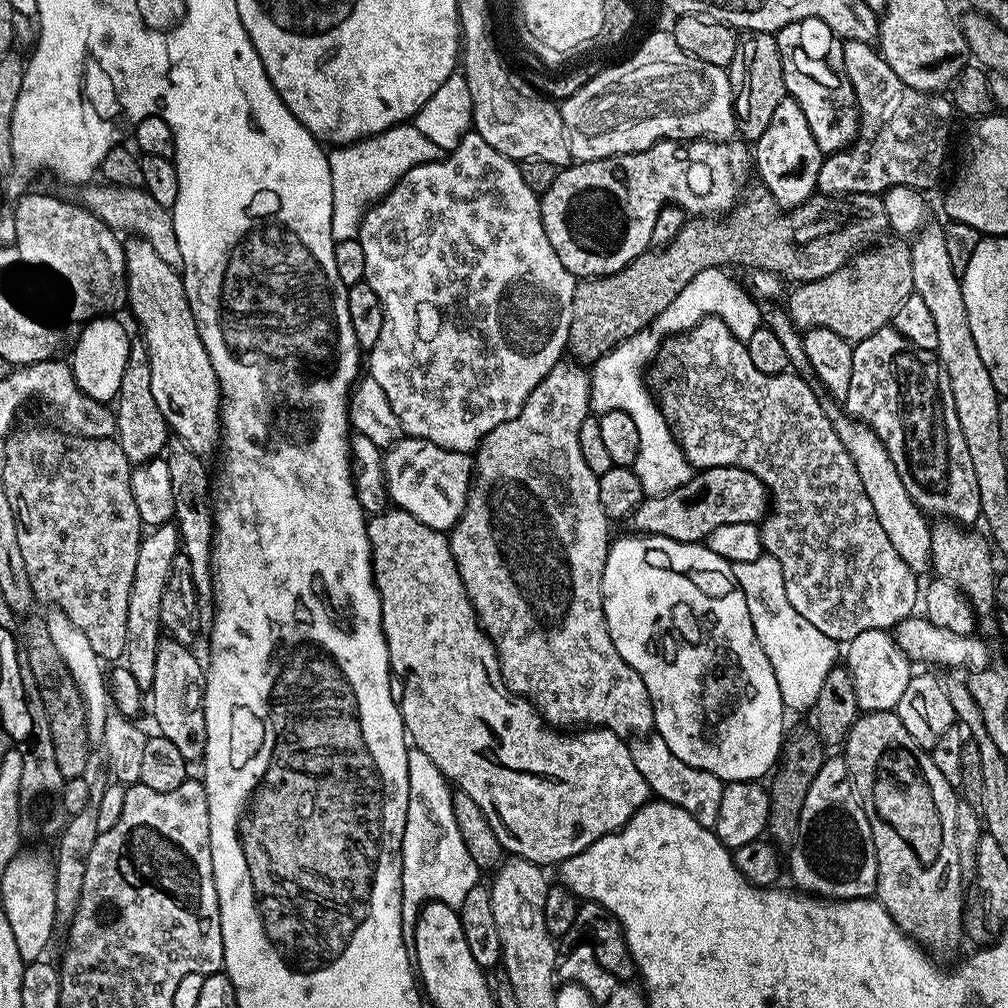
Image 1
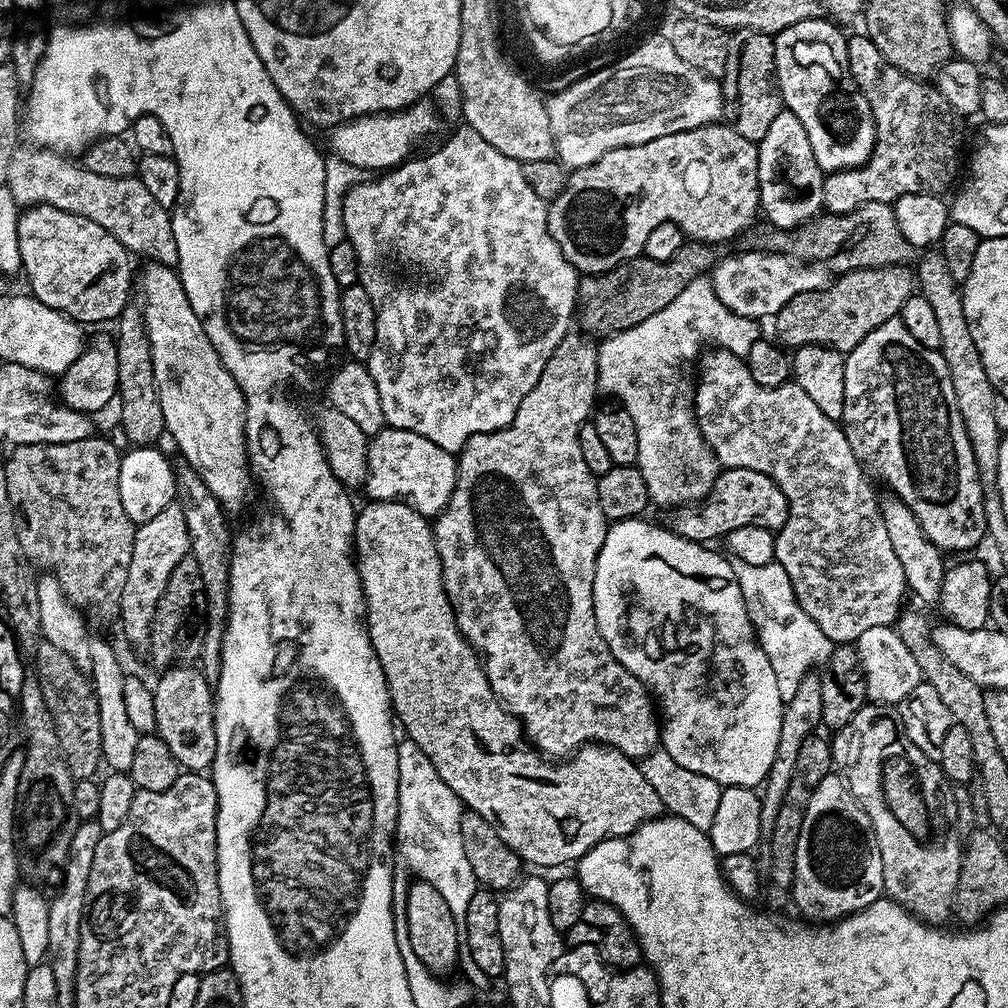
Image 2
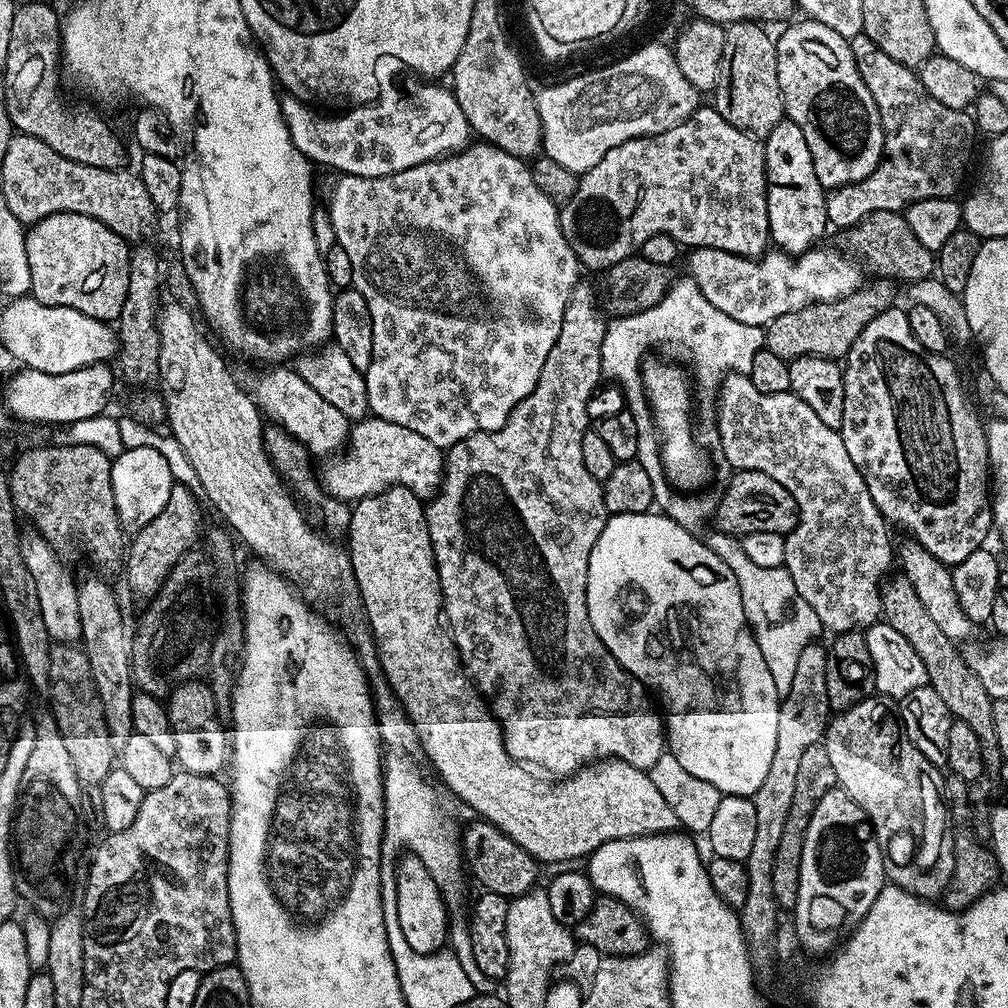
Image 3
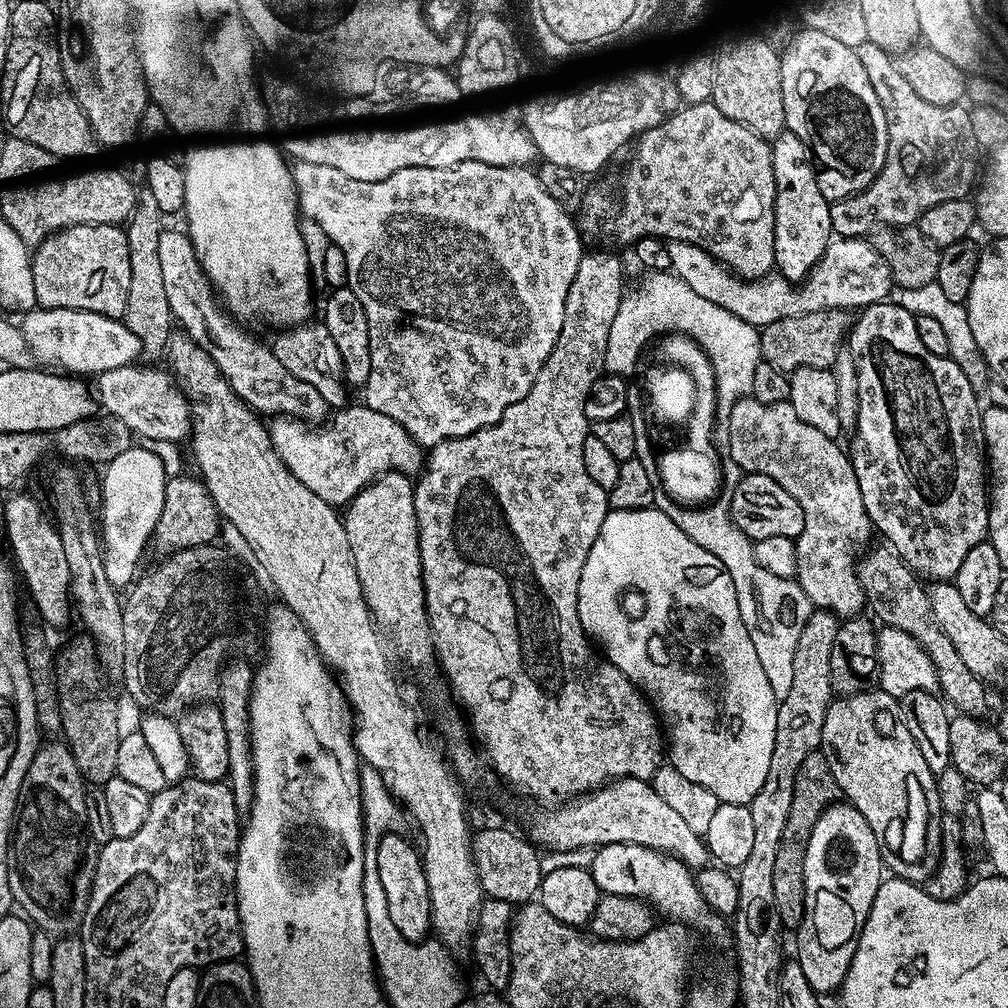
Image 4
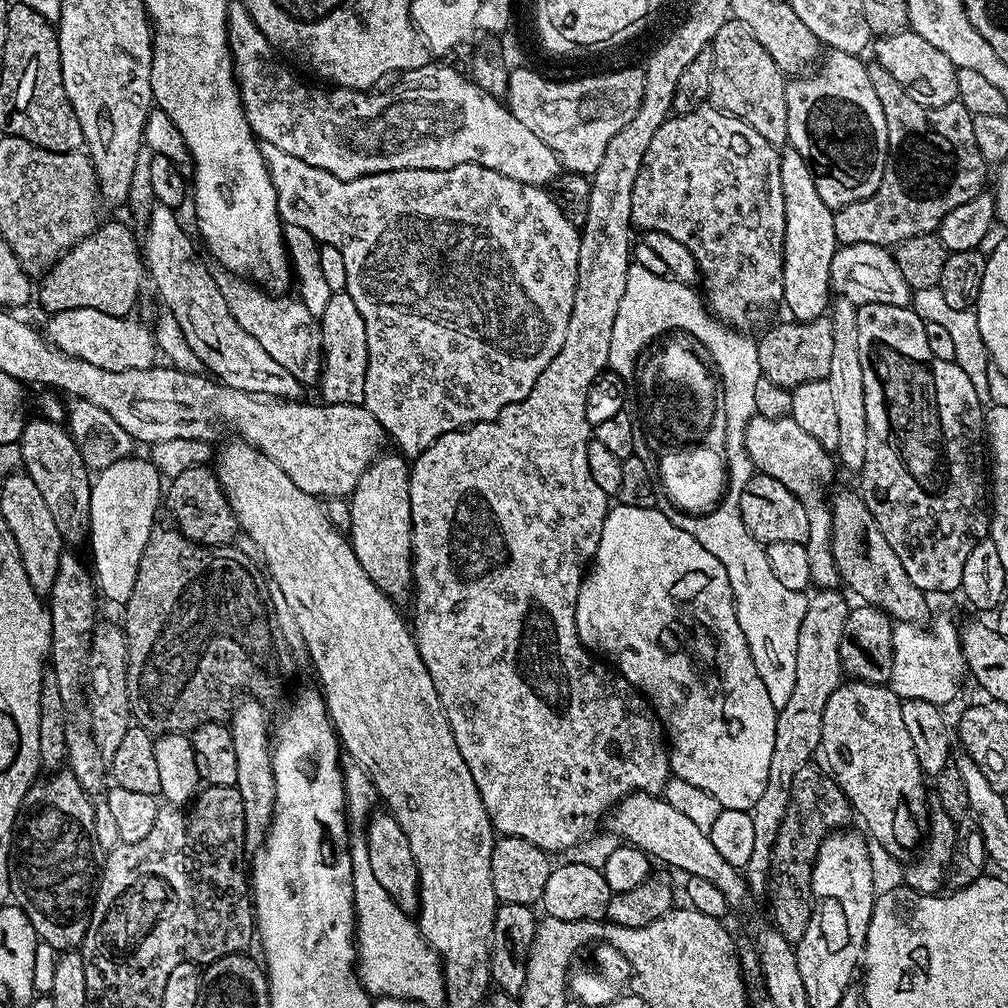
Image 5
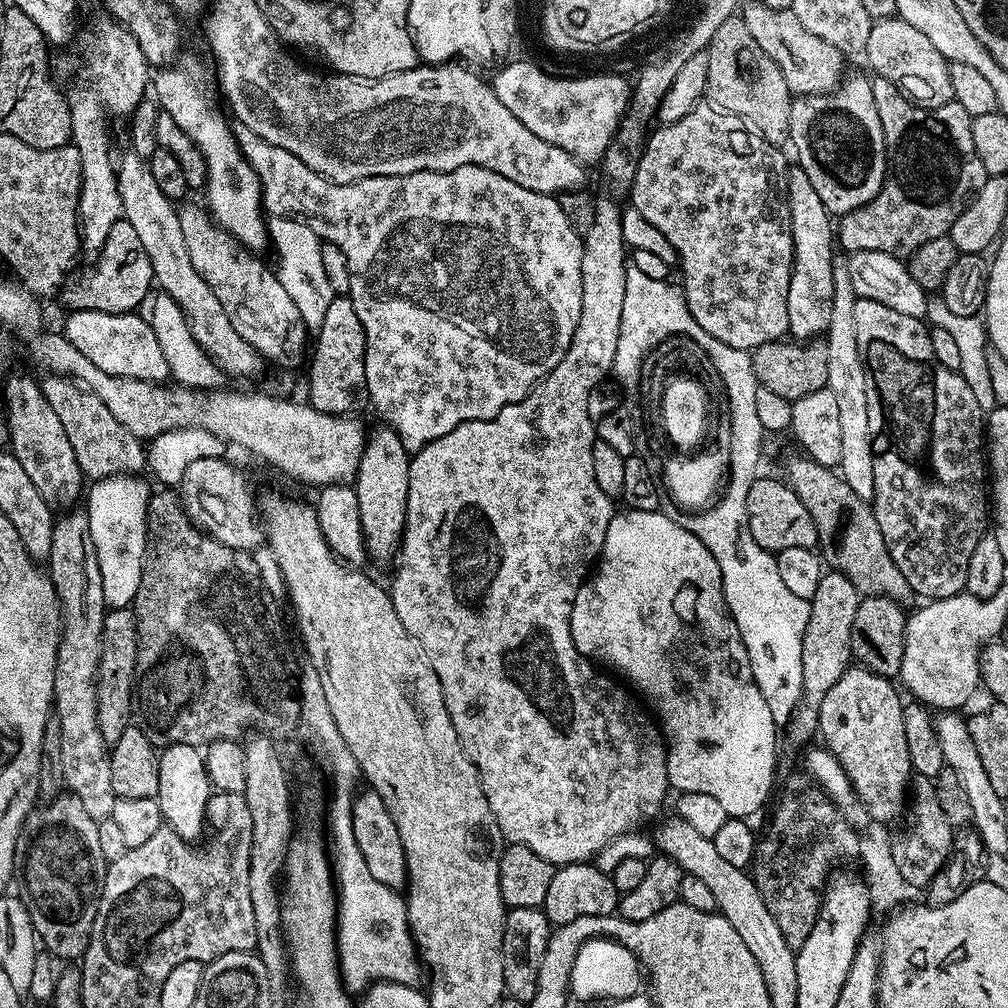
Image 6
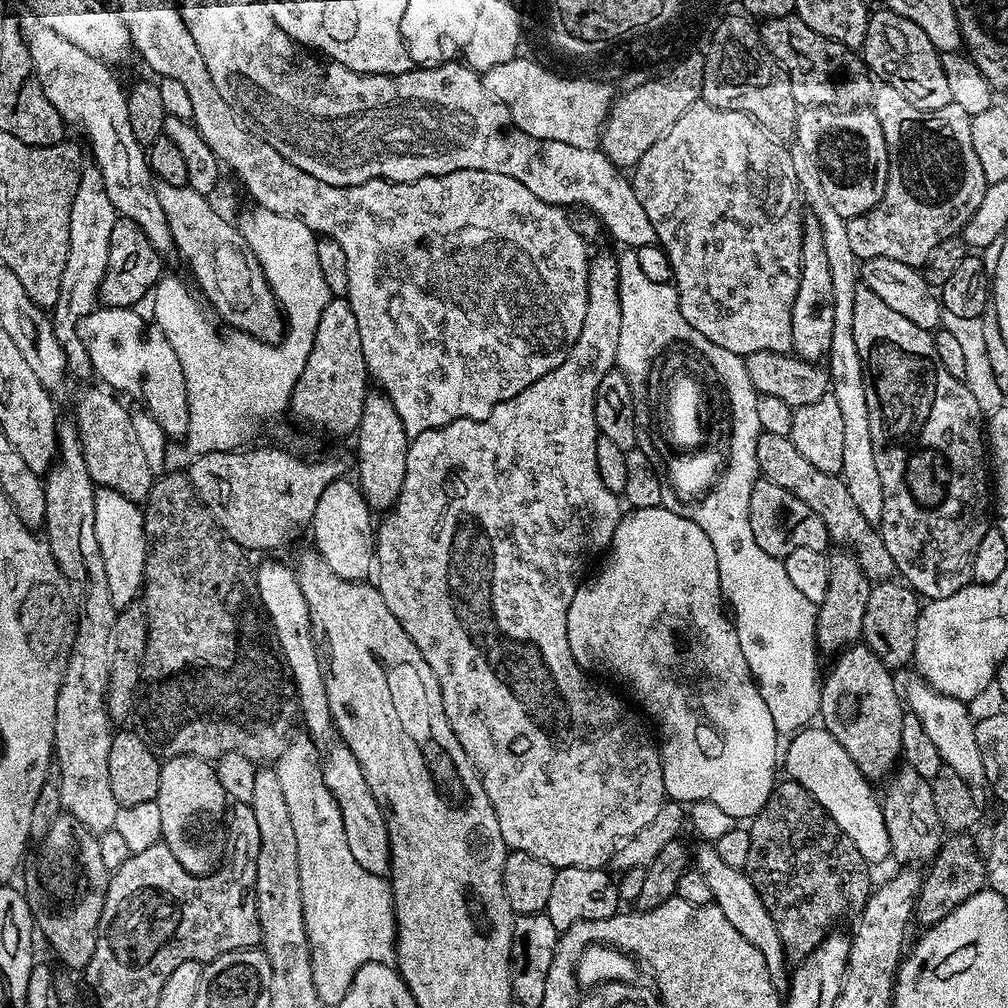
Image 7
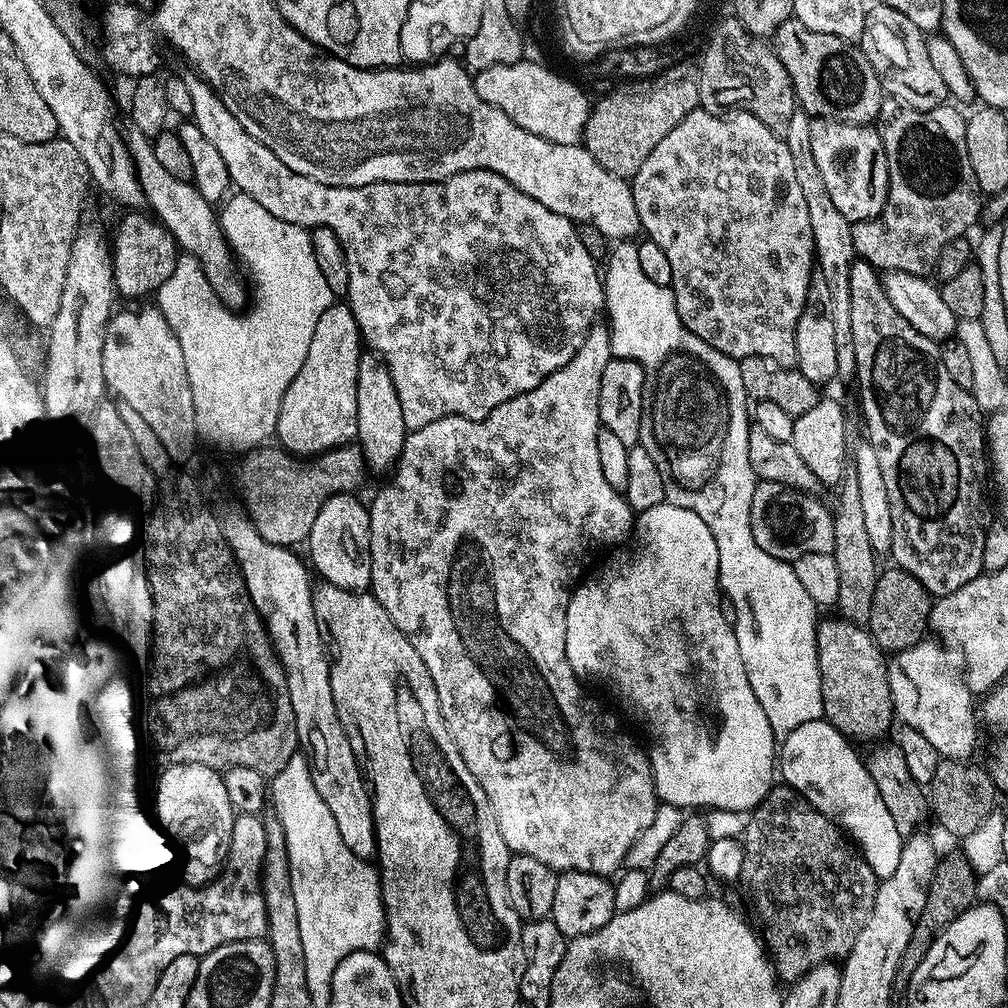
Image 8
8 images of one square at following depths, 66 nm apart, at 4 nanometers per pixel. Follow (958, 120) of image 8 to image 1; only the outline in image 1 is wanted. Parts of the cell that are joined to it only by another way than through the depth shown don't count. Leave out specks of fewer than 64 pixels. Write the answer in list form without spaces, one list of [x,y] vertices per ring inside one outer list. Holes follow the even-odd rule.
[[[845,40],[842,62],[850,86],[854,86],[856,105],[860,108],[860,130],[854,143],[843,152],[825,155],[818,170],[817,189],[833,198],[847,198],[858,194],[875,196],[894,186],[908,186],[917,190],[932,188],[944,172],[944,159],[948,156],[948,135],[952,132],[954,105],[947,95],[914,90],[890,70],[883,56],[872,44],[861,40]]]

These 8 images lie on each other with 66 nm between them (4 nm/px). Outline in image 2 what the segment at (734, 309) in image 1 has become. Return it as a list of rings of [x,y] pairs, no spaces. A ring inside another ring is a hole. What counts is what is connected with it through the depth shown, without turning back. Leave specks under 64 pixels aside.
[[[702,275],[690,282],[690,286],[686,286],[686,290],[682,290],[682,294],[678,294],[678,298],[670,302],[670,306],[658,310],[658,314],[650,314],[646,322],[638,322],[638,326],[630,326],[630,330],[615,332],[613,336],[603,337],[599,341],[596,349],[598,388],[603,395],[605,392],[608,396],[617,396],[620,399],[617,401],[627,410],[630,418],[634,418],[634,426],[638,426],[638,458],[635,467],[640,469],[642,478],[646,478],[648,498],[653,505],[661,504],[665,510],[671,509],[677,503],[676,492],[706,494],[722,471],[720,461],[712,453],[712,447],[704,441],[700,425],[696,423],[693,377],[691,380],[687,371],[672,374],[668,370],[670,362],[680,362],[678,366],[687,369],[701,355],[702,350],[712,345],[717,349],[733,352],[735,356],[747,357],[750,346],[761,339],[760,327],[749,316],[734,314],[725,306],[714,294],[711,279]]]

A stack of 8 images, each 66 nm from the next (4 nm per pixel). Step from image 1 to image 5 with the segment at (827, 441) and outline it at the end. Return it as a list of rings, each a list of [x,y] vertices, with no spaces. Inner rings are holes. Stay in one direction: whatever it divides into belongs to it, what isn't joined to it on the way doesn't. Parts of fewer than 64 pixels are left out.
[[[755,415],[746,426],[743,437],[744,449],[753,469],[782,482],[786,490],[799,498],[806,510],[806,518],[810,518],[810,534],[806,547],[810,558],[812,584],[820,588],[836,588],[838,577],[832,557],[832,509],[826,499],[826,492],[824,496],[824,487],[835,478],[836,468],[838,469],[833,453],[823,448],[818,438],[810,438],[810,434],[806,434],[806,430],[802,430],[802,426],[798,426],[798,422],[794,422],[791,416],[771,420]]]

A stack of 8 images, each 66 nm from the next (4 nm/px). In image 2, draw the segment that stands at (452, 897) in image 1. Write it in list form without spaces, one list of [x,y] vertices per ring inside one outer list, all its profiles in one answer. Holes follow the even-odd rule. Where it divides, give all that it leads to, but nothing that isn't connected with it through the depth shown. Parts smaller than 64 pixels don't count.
[[[401,739],[397,743],[398,750],[398,818],[396,819],[396,839],[394,841],[395,851],[398,853],[398,860],[404,863],[406,871],[416,880],[425,880],[442,899],[446,901],[446,907],[450,914],[454,914],[454,922],[463,926],[466,922],[466,910],[470,910],[470,898],[478,890],[474,870],[470,870],[470,862],[466,858],[466,850],[462,850],[462,814],[466,811],[461,804],[458,794],[442,782],[438,770],[434,770],[434,762],[418,750],[413,740]]]

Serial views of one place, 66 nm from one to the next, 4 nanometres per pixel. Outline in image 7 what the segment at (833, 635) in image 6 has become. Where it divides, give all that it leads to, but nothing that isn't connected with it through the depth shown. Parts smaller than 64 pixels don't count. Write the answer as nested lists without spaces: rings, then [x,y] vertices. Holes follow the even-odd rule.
[[[851,551],[834,552],[828,556],[830,586],[826,586],[826,598],[822,598],[816,609],[816,646],[821,653],[839,654],[862,637],[862,617],[866,614],[866,602],[870,602],[873,581],[869,580]]]

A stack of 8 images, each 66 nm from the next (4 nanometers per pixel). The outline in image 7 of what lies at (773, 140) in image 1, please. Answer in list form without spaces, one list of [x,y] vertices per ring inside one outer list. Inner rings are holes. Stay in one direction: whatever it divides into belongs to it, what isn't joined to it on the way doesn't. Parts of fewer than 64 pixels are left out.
[[[808,214],[804,218],[802,274],[792,315],[792,352],[804,360],[823,361],[830,350],[830,334],[834,334],[834,285],[822,243],[822,226],[818,226],[818,218]]]

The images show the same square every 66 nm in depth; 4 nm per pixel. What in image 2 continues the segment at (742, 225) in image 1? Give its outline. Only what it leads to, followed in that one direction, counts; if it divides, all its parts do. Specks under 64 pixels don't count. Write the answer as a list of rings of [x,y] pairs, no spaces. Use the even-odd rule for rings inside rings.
[[[870,202],[841,216],[821,214],[800,228],[768,230],[761,238],[759,247],[801,262],[823,262],[836,274],[859,268],[885,268],[895,264],[904,266],[914,255],[912,245],[898,228],[893,205],[882,202]],[[686,242],[674,258],[666,262],[654,262],[649,256],[639,255],[635,260],[622,262],[608,272],[584,274],[576,286],[576,312],[578,324],[589,337],[603,338],[615,332],[630,330],[638,322],[646,322],[650,314],[670,306],[690,282],[711,273],[718,259],[718,252],[711,244]]]

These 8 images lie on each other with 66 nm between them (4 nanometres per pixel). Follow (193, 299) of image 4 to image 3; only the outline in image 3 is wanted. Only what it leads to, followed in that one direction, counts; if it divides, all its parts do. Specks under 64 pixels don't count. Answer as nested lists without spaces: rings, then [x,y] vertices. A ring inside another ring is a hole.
[[[268,366],[263,371],[264,373],[253,382],[252,388],[250,387],[250,395],[257,408],[269,421],[283,428],[293,440],[303,445],[313,457],[331,457],[347,445],[350,435],[350,421],[346,418],[346,414],[342,414],[342,410],[337,410],[335,406],[330,406],[330,402],[326,402],[326,398],[322,398],[322,394],[318,394],[318,390],[314,390],[314,386],[310,386],[310,382],[306,382],[302,378],[302,374],[296,372],[295,367]]]

